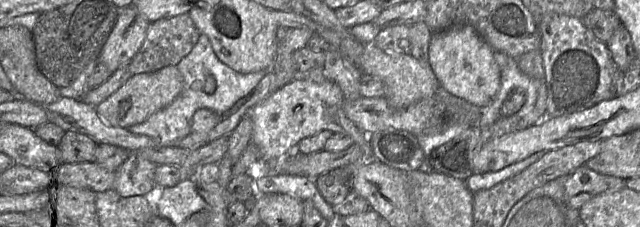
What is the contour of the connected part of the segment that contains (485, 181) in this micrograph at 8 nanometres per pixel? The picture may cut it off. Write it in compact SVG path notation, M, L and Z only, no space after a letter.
M548 151L535 152L534 154L526 157L525 159L515 162L495 172L472 174L466 179L465 182L472 193L475 193L482 189L491 188L496 184L517 175L518 173L526 169L528 166L542 158L547 152Z

